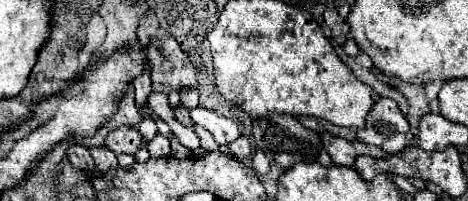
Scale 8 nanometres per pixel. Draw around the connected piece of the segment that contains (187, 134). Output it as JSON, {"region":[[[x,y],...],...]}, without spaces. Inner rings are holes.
{"region":[[[174,118],[174,122],[170,124],[170,130],[174,132],[174,136],[180,140],[180,144],[182,146],[186,146],[188,150],[198,150],[200,148],[200,138],[198,138],[198,134],[194,132],[194,128],[186,128],[186,126],[182,126],[176,118]]]}

